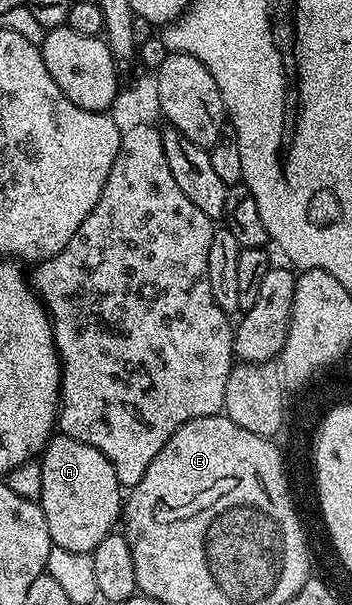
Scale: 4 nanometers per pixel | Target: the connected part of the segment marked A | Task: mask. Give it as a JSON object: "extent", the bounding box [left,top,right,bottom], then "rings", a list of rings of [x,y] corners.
{"extent":[39,434,123,554],"rings":[[[64,434],[54,435],[50,439],[39,457],[39,463],[43,470],[43,494],[39,503],[47,518],[47,530],[53,539],[53,546],[91,554],[99,542],[103,542],[103,538],[107,538],[116,529],[113,528],[116,524],[118,527],[123,512],[123,489],[115,474],[115,466],[111,466],[111,462],[107,462],[107,458],[99,454],[95,446],[87,446]]]}

